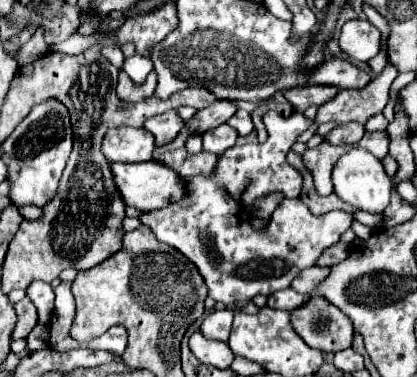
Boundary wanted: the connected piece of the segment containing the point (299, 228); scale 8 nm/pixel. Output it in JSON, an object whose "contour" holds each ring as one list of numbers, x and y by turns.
{"contour":[[269,111,263,121,269,131,265,143,243,143,227,149,213,175,187,179,187,197,165,209,141,215,141,223,149,225,161,243,175,247,199,267,209,287,209,297,223,305,247,303,255,295,287,289,295,275,313,267,319,255,337,243,339,235,353,221,353,216,342,210,315,217,301,199,283,199,263,229,251,227,251,212,246,210,255,197,275,191,281,191,285,197,299,197,301,173,285,157,297,135,311,125,311,119,305,119,297,111,291,117,279,117,275,111]]}

